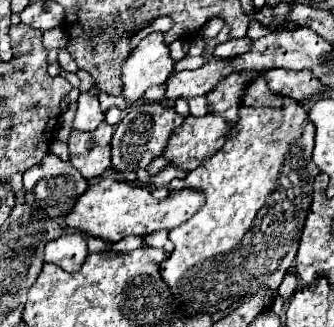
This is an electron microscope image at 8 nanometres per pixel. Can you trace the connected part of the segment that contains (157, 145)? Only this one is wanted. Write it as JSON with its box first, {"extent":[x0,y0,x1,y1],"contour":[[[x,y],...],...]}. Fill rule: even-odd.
{"extent":[112,102,184,170],"contour":[[[148,102],[148,104],[132,104],[120,124],[116,126],[114,138],[112,138],[112,166],[114,170],[138,170],[138,168],[146,168],[150,164],[152,158],[160,156],[166,140],[170,136],[170,132],[174,128],[178,128],[184,122],[184,118],[172,108],[166,106],[162,102]]]}

